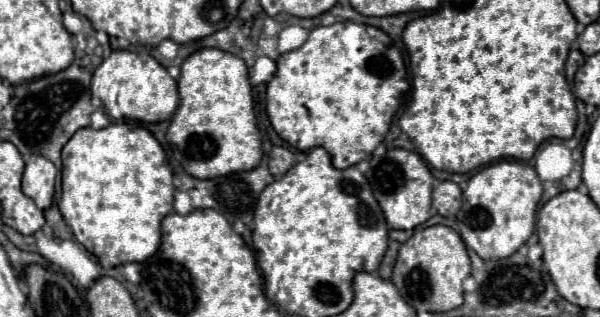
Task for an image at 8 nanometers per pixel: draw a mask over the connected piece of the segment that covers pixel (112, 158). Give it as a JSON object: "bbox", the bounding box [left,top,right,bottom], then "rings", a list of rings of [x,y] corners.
{"bbox":[60,122,174,268],"rings":[[[114,122],[102,130],[94,130],[94,128],[80,128],[70,140],[68,144],[62,148],[62,198],[60,198],[60,212],[64,216],[64,220],[68,222],[68,226],[72,228],[76,240],[80,246],[84,246],[88,252],[92,252],[102,268],[114,268],[126,262],[144,262],[148,256],[152,256],[158,246],[160,246],[160,222],[166,214],[172,212],[172,204],[174,204],[174,184],[172,184],[172,170],[166,164],[166,154],[160,146],[160,142],[142,126],[132,126],[126,122]]]}

